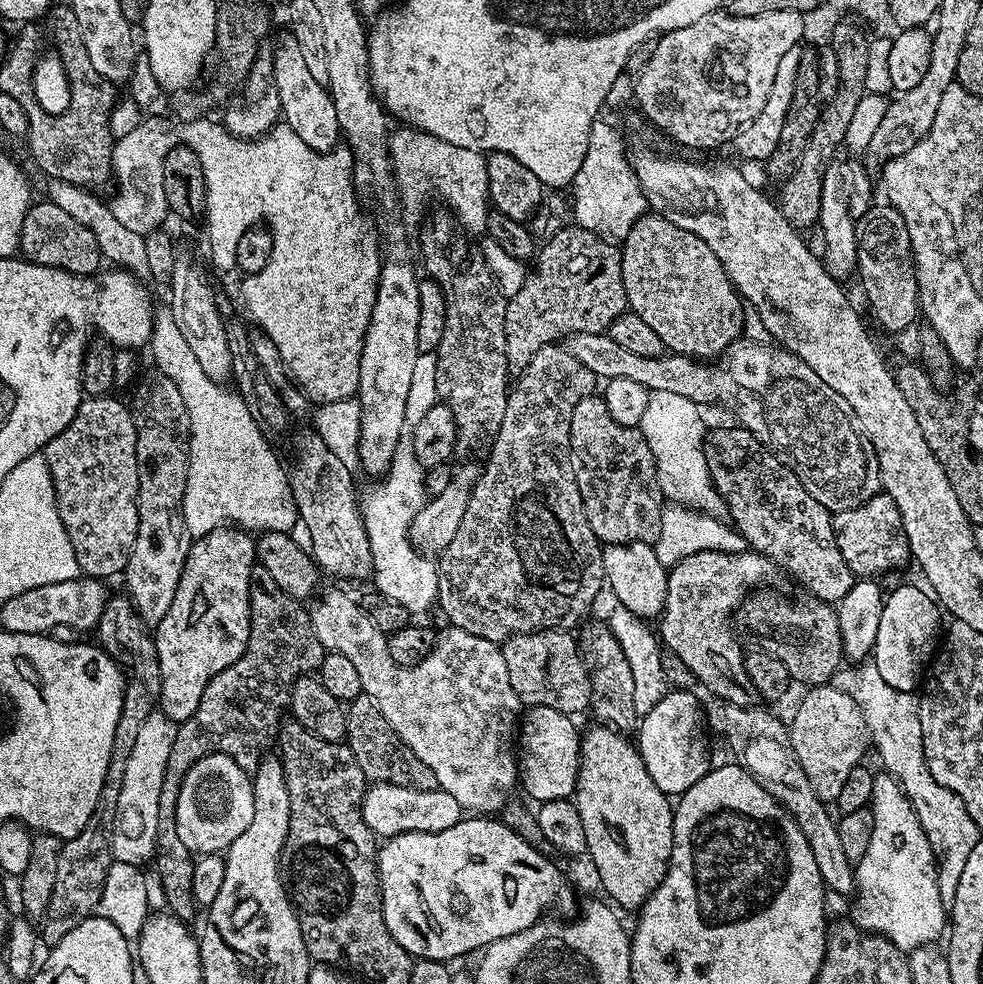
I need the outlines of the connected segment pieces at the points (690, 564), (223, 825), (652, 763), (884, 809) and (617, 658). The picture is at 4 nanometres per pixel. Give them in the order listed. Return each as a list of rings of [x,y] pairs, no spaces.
[[[745,550],[738,554],[699,552],[682,558],[669,571],[664,611],[658,617],[658,636],[663,647],[686,662],[697,681],[705,684],[725,705],[751,708],[760,700],[750,674],[746,674],[744,652],[732,633],[734,613],[746,599],[747,590],[768,586],[778,576],[771,560],[759,552]]]
[[[209,752],[206,758],[194,762],[186,774],[176,799],[176,829],[182,846],[192,854],[220,854],[223,853],[250,826],[250,818],[254,818],[254,790],[252,776],[245,772],[234,758],[221,752]]]
[[[670,690],[638,726],[636,745],[643,764],[654,784],[669,796],[683,795],[710,770],[702,708],[695,696],[693,691]]]
[[[887,774],[876,776],[871,810],[874,814],[874,834],[870,837],[870,846],[866,855],[855,865],[856,890],[855,899],[860,899],[860,908],[868,919],[867,927],[871,931],[894,942],[901,950],[920,948],[923,944],[936,944],[946,932],[946,906],[938,894],[938,874],[936,859],[930,850],[922,822],[910,806],[904,791],[896,779]]]
[[[600,622],[590,625],[584,633],[579,633],[578,643],[592,687],[590,712],[600,719],[597,721],[611,726],[615,731],[621,734],[631,733],[638,724],[634,710],[634,678],[630,675],[626,654],[622,654],[622,646],[618,646],[618,638],[608,629],[607,623]]]

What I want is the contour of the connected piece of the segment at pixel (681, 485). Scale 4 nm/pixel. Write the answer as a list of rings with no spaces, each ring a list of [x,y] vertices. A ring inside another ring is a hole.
[[[653,392],[650,402],[646,402],[646,414],[642,414],[639,430],[650,446],[650,454],[654,454],[656,487],[659,488],[661,497],[689,510],[720,518],[725,515],[726,509],[706,466],[706,427],[704,428],[700,412],[701,409],[690,398],[679,394]]]

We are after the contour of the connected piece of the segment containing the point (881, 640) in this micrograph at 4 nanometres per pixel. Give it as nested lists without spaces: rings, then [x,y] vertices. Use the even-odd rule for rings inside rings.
[[[900,586],[885,597],[878,638],[872,651],[872,659],[881,677],[894,689],[903,692],[913,692],[919,687],[926,665],[935,653],[941,631],[941,609],[937,601],[921,588]]]

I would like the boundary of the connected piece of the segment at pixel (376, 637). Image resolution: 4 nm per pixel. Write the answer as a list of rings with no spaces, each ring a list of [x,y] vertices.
[[[332,588],[322,596],[319,597],[320,604],[311,605],[310,615],[312,629],[324,651],[342,654],[358,669],[363,695],[376,703],[382,718],[386,718],[386,722],[390,722],[396,731],[396,737],[419,760],[426,762],[426,766],[430,766],[436,787],[457,800],[465,813],[499,813],[509,803],[508,795],[512,787],[516,788],[518,784],[518,756],[514,751],[514,737],[522,712],[518,694],[514,694],[514,686],[510,686],[510,673],[506,670],[506,658],[501,645],[495,640],[478,638],[478,634],[448,626],[444,633],[441,631],[437,635],[434,650],[430,650],[421,664],[409,668],[398,666],[398,662],[390,658],[388,636],[378,630],[374,622],[370,622],[355,595],[347,596]]]

